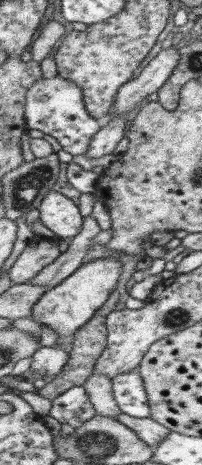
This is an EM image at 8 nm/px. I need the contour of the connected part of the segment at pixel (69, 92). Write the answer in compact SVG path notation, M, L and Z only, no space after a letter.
M59 74L54 78L42 78L29 88L24 103L24 120L29 130L41 131L59 141L62 149L81 156L87 152L93 136L102 128L103 121L97 120L87 113L83 103L81 88L73 82L64 80Z

